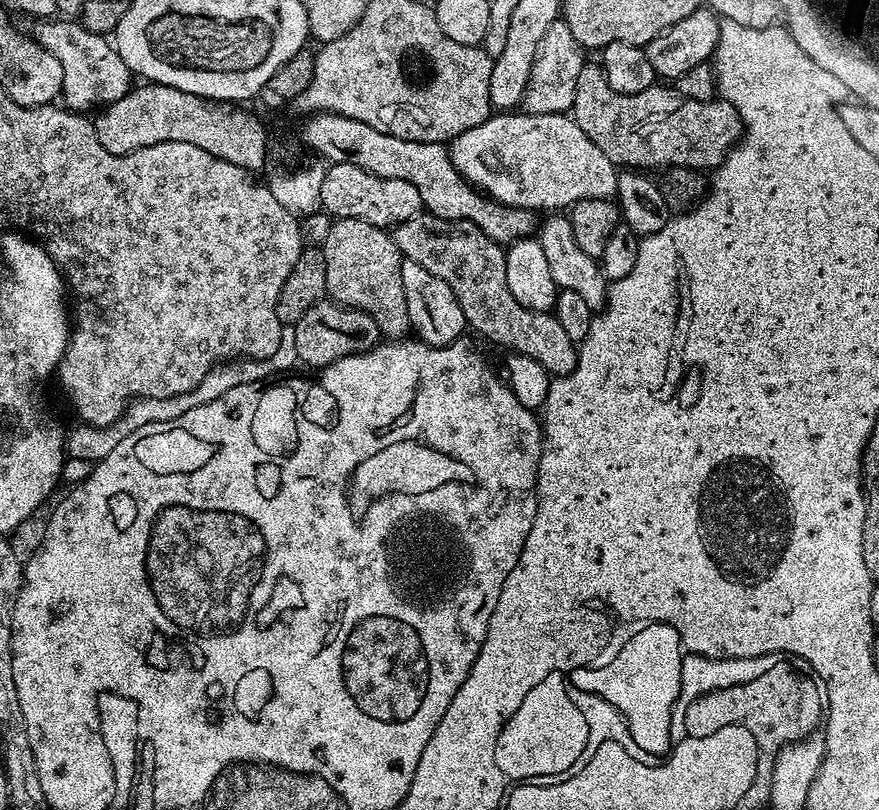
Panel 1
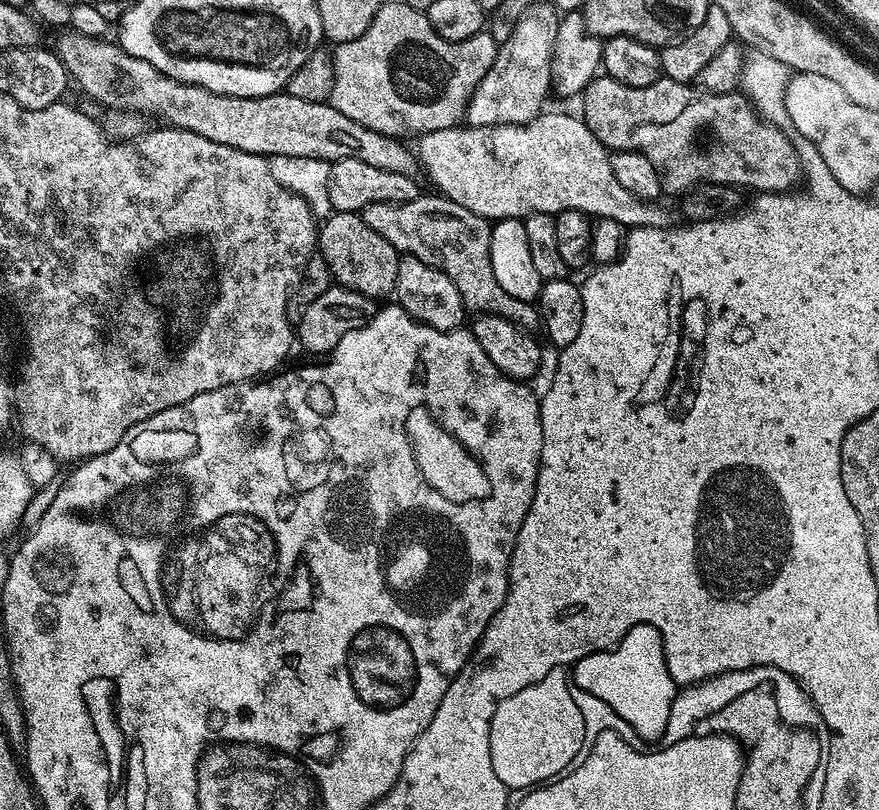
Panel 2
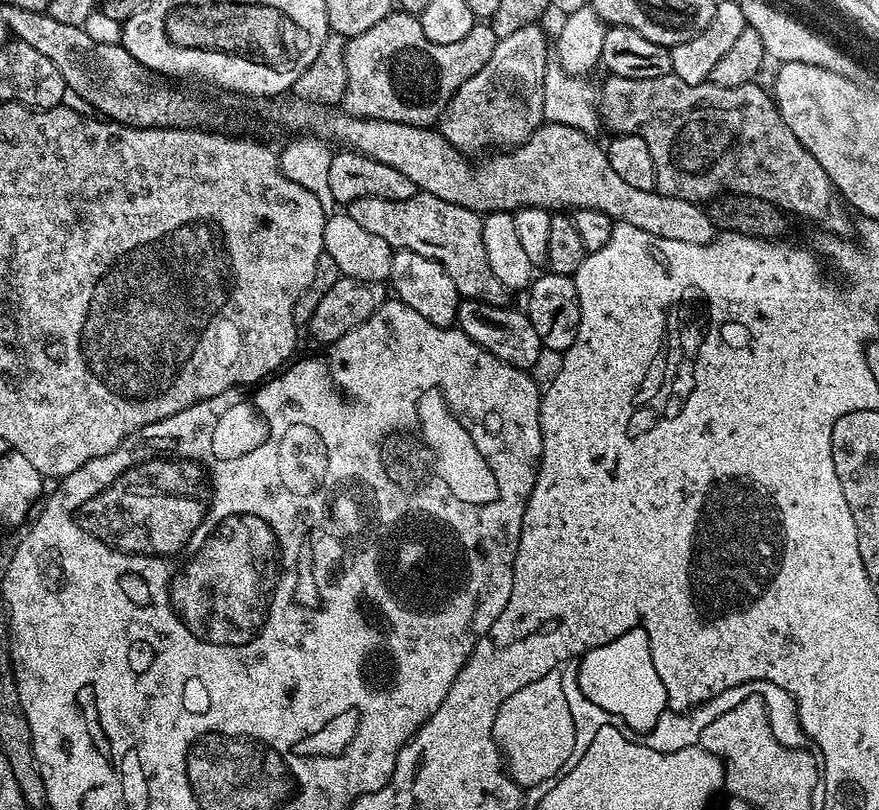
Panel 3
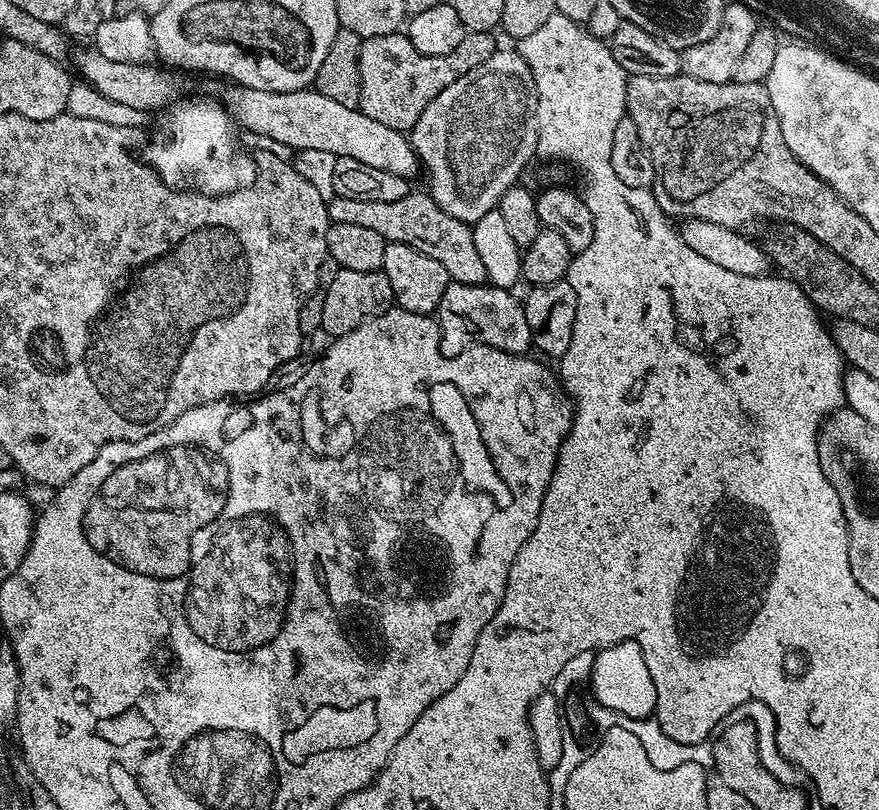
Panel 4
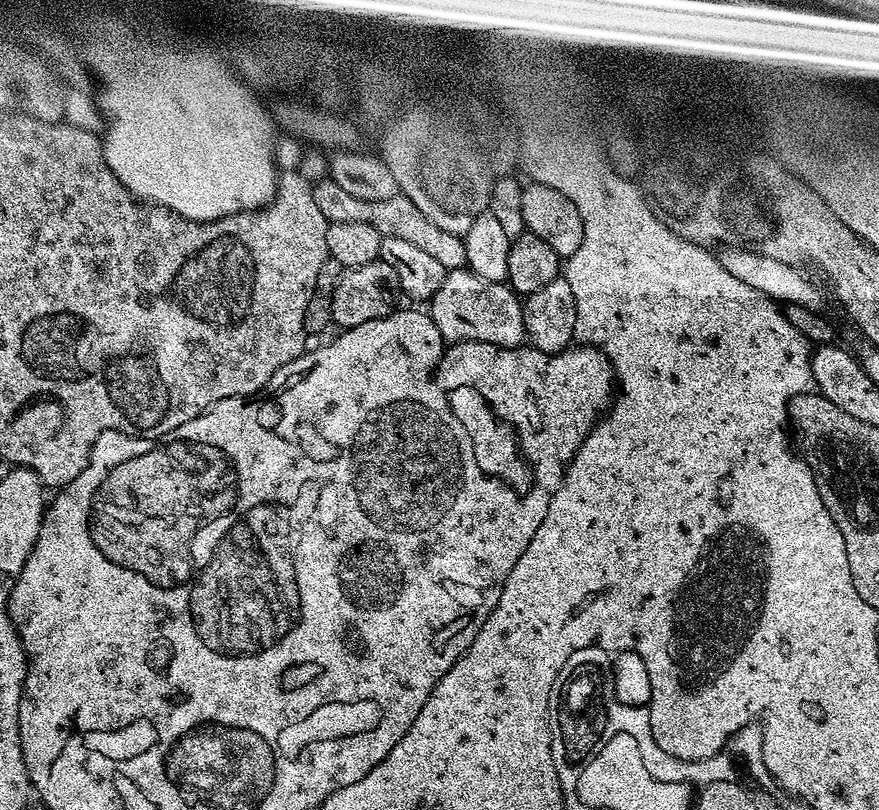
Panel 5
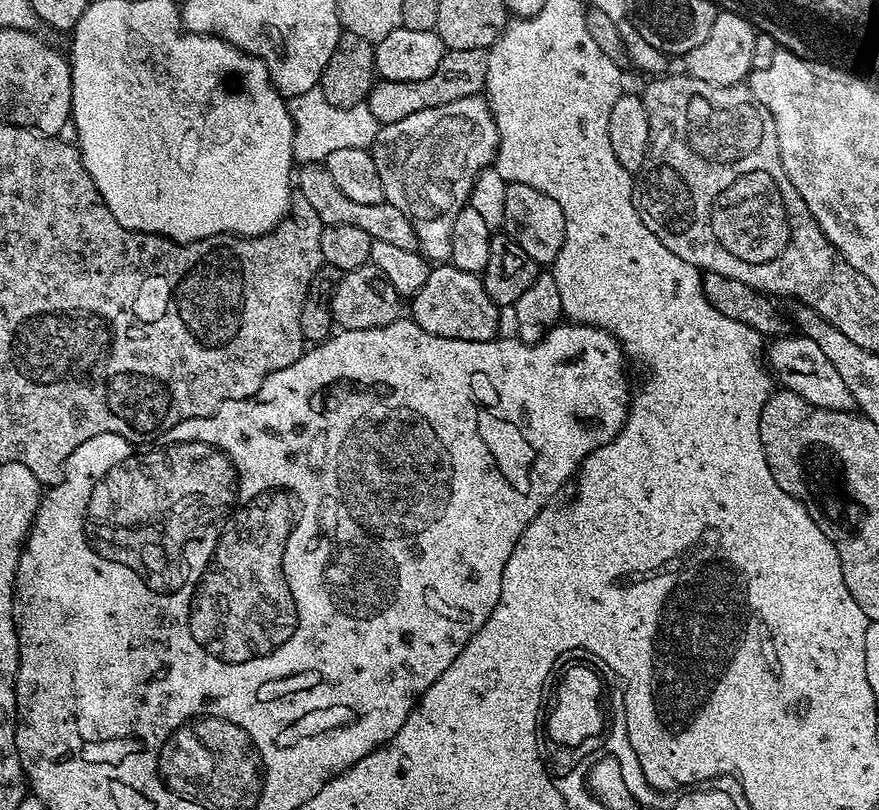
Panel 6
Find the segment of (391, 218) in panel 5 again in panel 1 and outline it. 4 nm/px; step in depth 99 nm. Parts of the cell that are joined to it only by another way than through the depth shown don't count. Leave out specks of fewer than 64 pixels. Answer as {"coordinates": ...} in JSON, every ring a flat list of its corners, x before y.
{"coordinates":[[421,214,396,225,394,239,404,259,426,266,434,278,442,278,454,290,464,323,471,331,473,328,492,344,501,344,507,350,534,358,534,362,542,362,553,377,567,376,576,368,577,341,567,336,552,312,530,310,510,294,510,286,506,286,505,249,482,234,474,222]]}

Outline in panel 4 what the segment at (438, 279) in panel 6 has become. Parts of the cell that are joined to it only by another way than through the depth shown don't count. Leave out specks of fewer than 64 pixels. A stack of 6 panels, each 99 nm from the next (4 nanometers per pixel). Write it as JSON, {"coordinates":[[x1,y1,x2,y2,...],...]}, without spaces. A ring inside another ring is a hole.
{"coordinates":[[449,283,442,294,438,309,438,323,442,340,449,349,456,350,465,342,485,344,515,356,527,353,532,348,530,326,526,322,523,303,512,297,507,288,483,284],[464,340,464,341,463,341]]}

